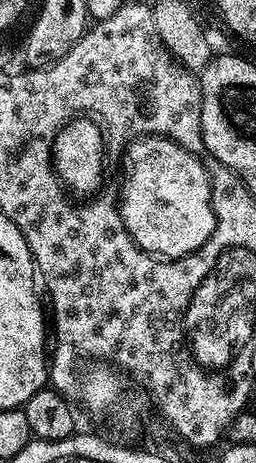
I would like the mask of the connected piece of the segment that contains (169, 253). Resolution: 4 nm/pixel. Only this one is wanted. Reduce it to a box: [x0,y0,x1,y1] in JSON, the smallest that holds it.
[119,136,216,260]

